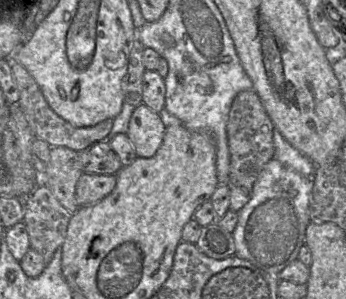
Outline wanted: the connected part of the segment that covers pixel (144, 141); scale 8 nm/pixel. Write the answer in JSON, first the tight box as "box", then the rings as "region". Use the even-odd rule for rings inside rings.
{"box":[127,105,167,157],"region":[[[138,105],[130,118],[127,136],[138,157],[153,157],[163,143],[167,127],[164,113],[151,110],[147,105]]]}

